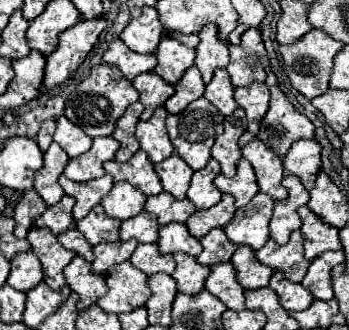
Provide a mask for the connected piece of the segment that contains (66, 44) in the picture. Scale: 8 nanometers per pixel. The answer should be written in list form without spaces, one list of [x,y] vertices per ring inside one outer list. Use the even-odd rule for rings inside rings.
[[[91,19],[81,21],[79,25],[71,27],[69,31],[59,35],[59,47],[47,55],[43,89],[55,89],[63,81],[67,81],[77,67],[85,61],[89,51],[99,39],[99,33],[105,29],[105,19]]]

